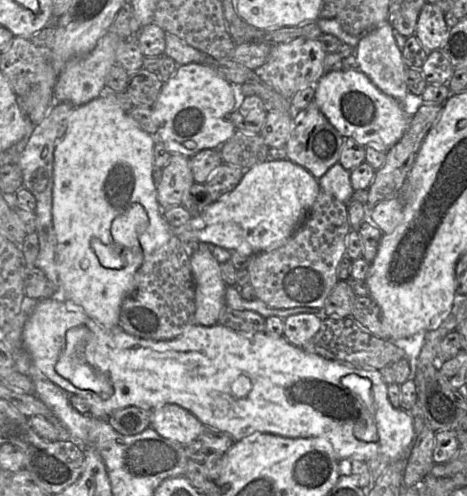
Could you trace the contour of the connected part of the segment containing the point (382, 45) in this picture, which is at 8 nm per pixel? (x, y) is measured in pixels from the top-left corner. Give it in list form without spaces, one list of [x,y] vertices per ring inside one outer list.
[[[388,21],[368,31],[360,37],[354,54],[357,58],[358,70],[363,72],[383,93],[395,98],[403,105],[408,89],[406,85],[406,65],[396,39],[394,29]]]

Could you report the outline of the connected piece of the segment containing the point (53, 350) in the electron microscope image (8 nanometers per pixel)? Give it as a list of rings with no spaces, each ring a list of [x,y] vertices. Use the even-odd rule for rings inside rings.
[[[55,297],[37,301],[32,313],[27,319],[23,334],[23,344],[33,363],[54,384],[68,394],[76,394],[84,398],[89,405],[89,414],[97,419],[106,419],[120,408],[136,406],[142,409],[154,410],[164,404],[177,404],[192,413],[203,425],[227,433],[237,442],[252,434],[269,433],[288,438],[322,438],[330,442],[339,460],[368,461],[376,456],[385,456],[391,462],[401,458],[412,446],[416,437],[413,418],[403,409],[396,409],[388,398],[388,385],[378,370],[362,369],[349,363],[325,359],[317,354],[290,344],[284,337],[271,337],[264,332],[238,332],[220,324],[189,326],[178,337],[167,341],[154,341],[127,334],[120,328],[106,329],[87,316],[78,306],[64,299]]]

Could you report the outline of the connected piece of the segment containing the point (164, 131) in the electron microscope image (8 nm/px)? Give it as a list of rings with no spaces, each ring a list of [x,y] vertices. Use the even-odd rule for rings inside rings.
[[[192,62],[179,65],[175,73],[163,84],[152,110],[157,126],[157,132],[152,136],[156,141],[163,143],[170,154],[180,154],[190,158],[204,149],[219,149],[236,130],[232,122],[235,97],[230,82],[207,64]]]

